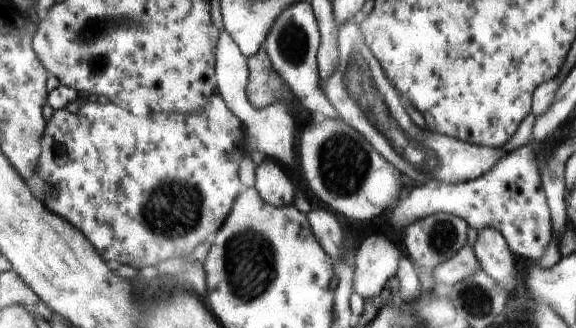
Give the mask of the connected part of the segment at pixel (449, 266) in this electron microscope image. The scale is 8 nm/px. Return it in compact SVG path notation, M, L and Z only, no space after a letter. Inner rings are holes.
M467 244L458 255L434 268L434 283L437 286L451 288L453 284L468 278L478 269L480 267L476 262L473 244Z

